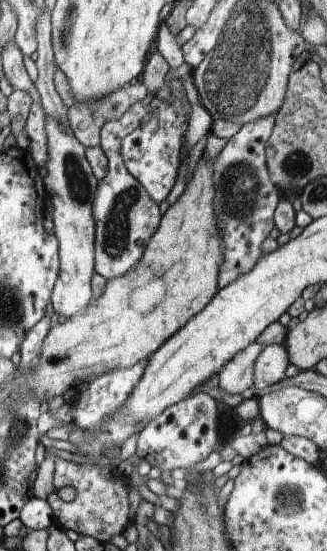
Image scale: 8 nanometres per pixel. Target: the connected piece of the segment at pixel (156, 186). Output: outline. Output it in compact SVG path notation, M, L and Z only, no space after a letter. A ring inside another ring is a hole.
M181 79L171 81L171 94L175 98L174 102L168 104L163 102L162 99L159 99L156 95L151 101L151 106L157 108L156 113L152 115L152 117L145 123L145 125L141 125L134 132L131 132L123 141L121 142L121 157L123 157L123 163L125 163L125 167L127 167L127 171L131 174L145 189L151 197L151 201L155 201L155 203L161 203L161 201L165 201L167 195L171 189L173 189L173 185L175 185L177 175L177 169L179 168L180 163L180 150L182 147L181 138L187 133L187 128L189 125L188 119L191 115L191 105L188 101L185 93L185 89L183 87L183 81ZM169 105L184 105L184 110L181 111L181 115L176 115L175 112L169 108Z

